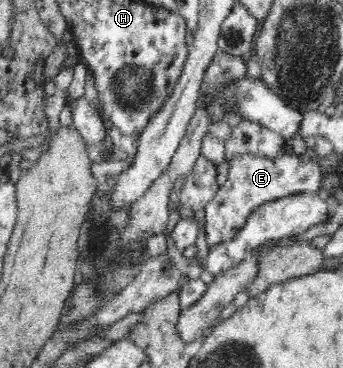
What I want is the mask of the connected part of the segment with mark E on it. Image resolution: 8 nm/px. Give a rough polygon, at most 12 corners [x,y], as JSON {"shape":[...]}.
{"shape":[[290,146],[228,158],[204,208],[210,250],[256,207],[320,189],[321,165]]}

